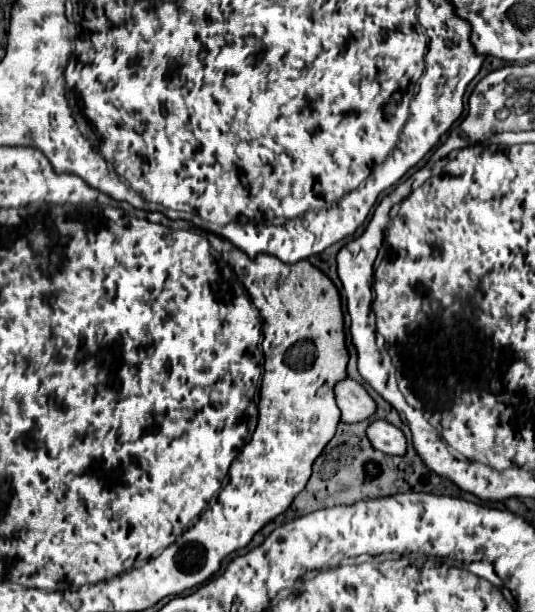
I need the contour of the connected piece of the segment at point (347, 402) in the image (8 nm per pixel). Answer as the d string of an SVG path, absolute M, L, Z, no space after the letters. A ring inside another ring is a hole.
M344 378L342 382L338 382L334 396L342 412L342 422L346 424L366 420L376 410L376 402L370 398L370 394L352 378Z

